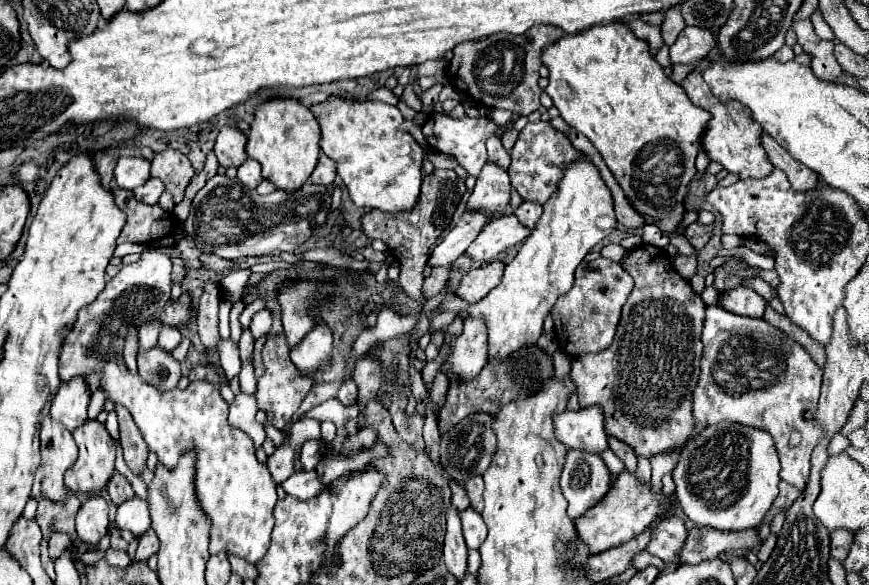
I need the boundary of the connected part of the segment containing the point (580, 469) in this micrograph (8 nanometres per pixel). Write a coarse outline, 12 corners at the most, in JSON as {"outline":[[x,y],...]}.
{"outline":[[569,450],[561,474],[567,514],[577,518],[607,494],[599,454]]}

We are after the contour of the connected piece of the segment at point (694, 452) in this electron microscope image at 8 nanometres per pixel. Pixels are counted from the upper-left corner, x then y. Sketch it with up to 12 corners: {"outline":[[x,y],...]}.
{"outline":[[703,428],[673,470],[703,528],[757,528],[779,494],[771,436]]}

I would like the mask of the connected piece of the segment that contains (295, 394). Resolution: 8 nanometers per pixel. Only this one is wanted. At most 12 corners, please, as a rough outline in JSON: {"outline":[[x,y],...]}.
{"outline":[[283,334],[261,350],[255,400],[285,430],[313,388],[289,358]]}

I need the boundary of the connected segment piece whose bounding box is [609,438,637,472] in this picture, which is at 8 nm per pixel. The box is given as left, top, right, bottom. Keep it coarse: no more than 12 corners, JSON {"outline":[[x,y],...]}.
{"outline":[[609,438],[609,448],[623,460],[627,472],[637,468],[633,448],[617,438]]}

